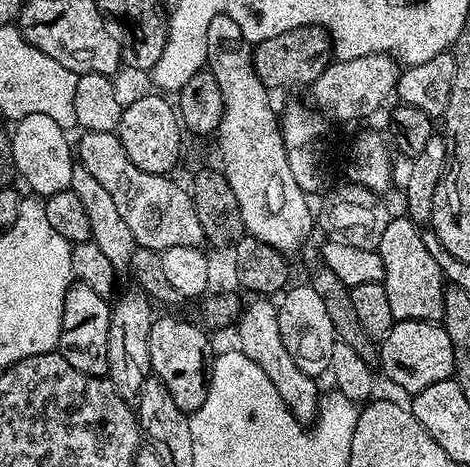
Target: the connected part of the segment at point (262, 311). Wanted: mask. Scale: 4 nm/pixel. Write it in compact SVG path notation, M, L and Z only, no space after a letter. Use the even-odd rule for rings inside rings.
M251 298L248 304L246 301L237 321L238 351L253 358L253 362L257 362L257 366L261 366L261 370L265 370L269 382L273 382L273 386L277 386L277 394L281 394L281 398L287 403L287 409L299 421L314 421L321 403L321 391L319 392L318 386L315 385L318 384L316 377L305 374L305 370L301 370L301 366L297 366L297 362L293 362L293 354L289 354L289 350L285 350L285 342L281 342L279 314L276 305L274 303L271 305L271 303L272 301L267 298Z

